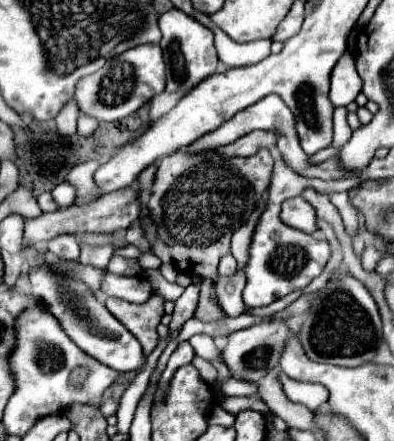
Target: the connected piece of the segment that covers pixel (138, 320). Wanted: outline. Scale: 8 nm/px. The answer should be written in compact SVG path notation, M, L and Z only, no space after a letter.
M154 293L143 304L130 304L118 298L108 298L106 308L134 334L134 338L142 344L144 356L148 356L159 340L156 327L165 314L164 303L162 296Z

